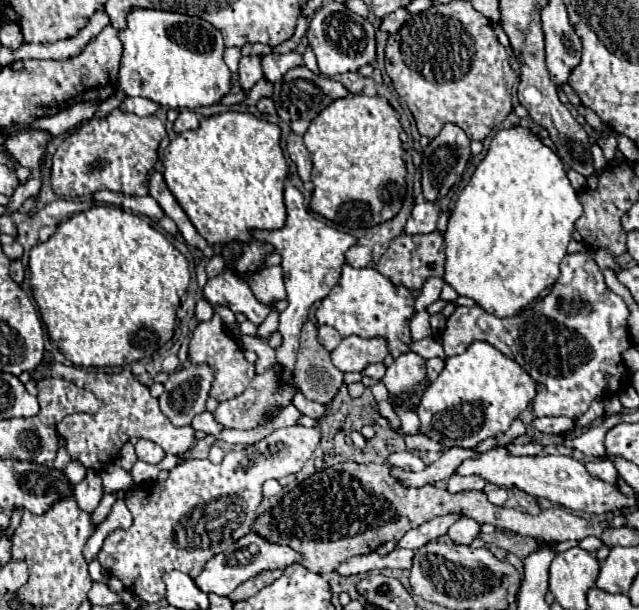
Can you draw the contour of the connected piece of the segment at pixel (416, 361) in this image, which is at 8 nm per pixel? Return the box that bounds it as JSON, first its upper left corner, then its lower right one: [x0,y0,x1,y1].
[381,351,425,395]

